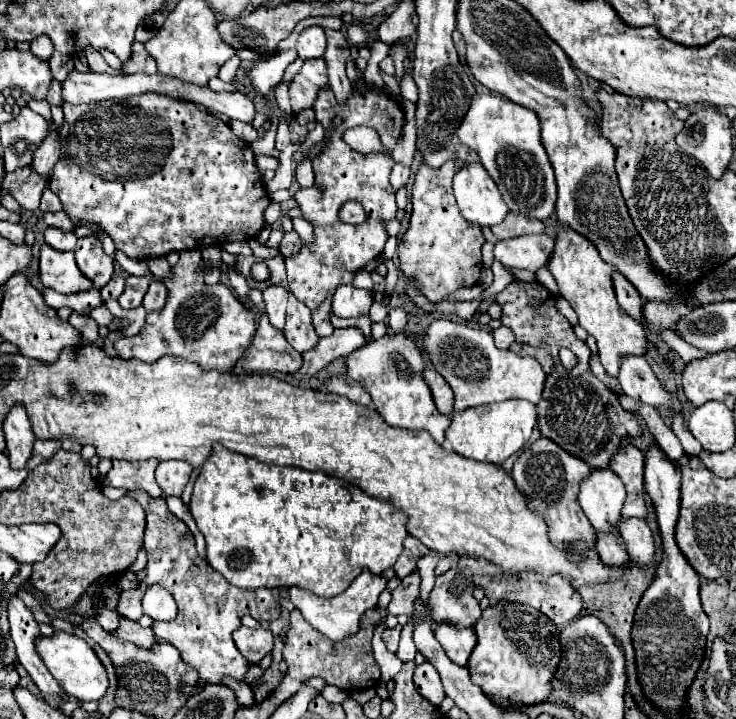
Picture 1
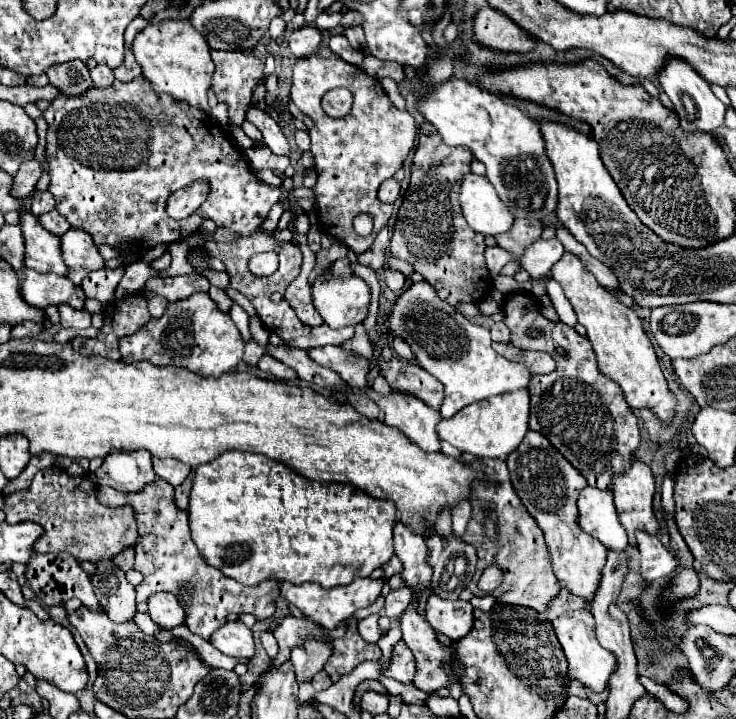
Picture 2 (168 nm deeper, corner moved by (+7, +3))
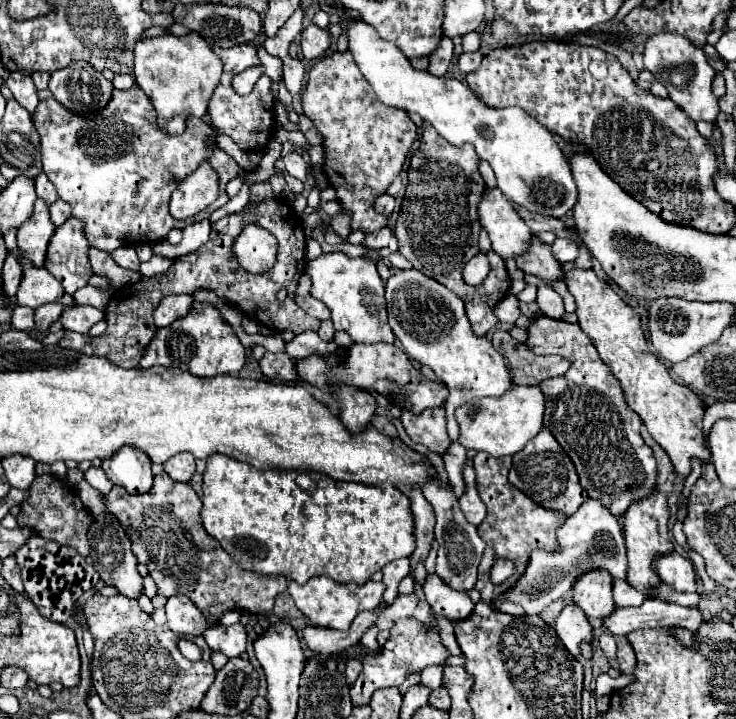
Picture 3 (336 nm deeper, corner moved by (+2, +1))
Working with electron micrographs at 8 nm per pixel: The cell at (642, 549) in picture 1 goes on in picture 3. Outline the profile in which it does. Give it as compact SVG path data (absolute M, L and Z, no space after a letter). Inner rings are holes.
M670 552L654 558L652 570L658 574L660 580L674 586L678 592L696 592L694 566L688 558L680 556L678 552Z

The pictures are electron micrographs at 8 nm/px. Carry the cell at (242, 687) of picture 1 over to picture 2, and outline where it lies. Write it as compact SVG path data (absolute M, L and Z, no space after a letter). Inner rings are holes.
M137 612L133 620L135 620L135 624L137 624L137 626L139 626L139 628L141 628L145 634L149 634L149 636L155 636L155 630L157 630L159 626L157 626L157 624L151 620L151 616L149 616L147 612L145 612L145 614Z

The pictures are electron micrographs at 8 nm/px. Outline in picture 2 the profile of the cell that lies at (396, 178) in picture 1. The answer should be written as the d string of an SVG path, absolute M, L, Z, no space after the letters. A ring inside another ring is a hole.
M389 178L385 180L381 186L379 186L379 192L377 192L379 200L381 202L387 202L387 204L393 204L395 198L399 196L399 182L395 178Z

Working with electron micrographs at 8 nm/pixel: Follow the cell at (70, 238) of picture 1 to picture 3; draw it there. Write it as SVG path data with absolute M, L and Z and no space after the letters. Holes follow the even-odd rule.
M56 200L50 206L50 218L52 218L54 226L62 226L70 218L70 206L66 206L66 202L62 202L62 200Z

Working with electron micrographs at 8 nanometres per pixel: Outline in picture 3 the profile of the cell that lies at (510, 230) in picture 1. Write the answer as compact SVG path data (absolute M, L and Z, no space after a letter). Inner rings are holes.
M536 236L530 240L528 250L524 254L520 254L516 264L520 270L538 274L542 280L556 280L556 278L564 276L560 262L554 260L554 256L550 252L550 246L544 244L542 240L538 240Z

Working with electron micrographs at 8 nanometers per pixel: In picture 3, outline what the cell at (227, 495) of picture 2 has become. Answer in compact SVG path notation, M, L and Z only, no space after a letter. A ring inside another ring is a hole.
M212 454L206 462L202 484L202 524L242 570L258 572L262 576L280 574L298 584L306 584L306 580L314 576L328 576L338 584L364 584L388 562L414 552L410 500L396 486L382 484L380 488L356 482L334 482L324 474L312 474L312 486L302 490L294 482L294 472L260 472L246 462L224 454Z

